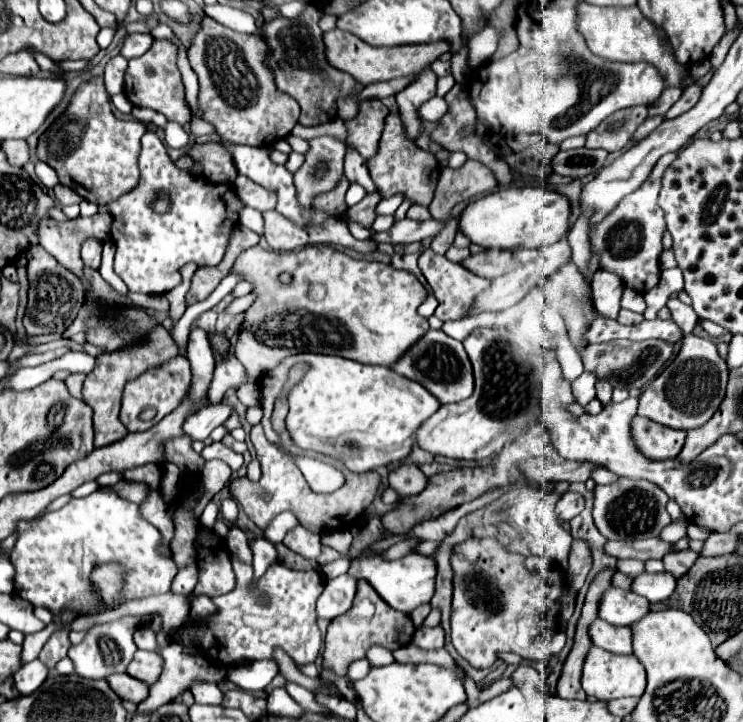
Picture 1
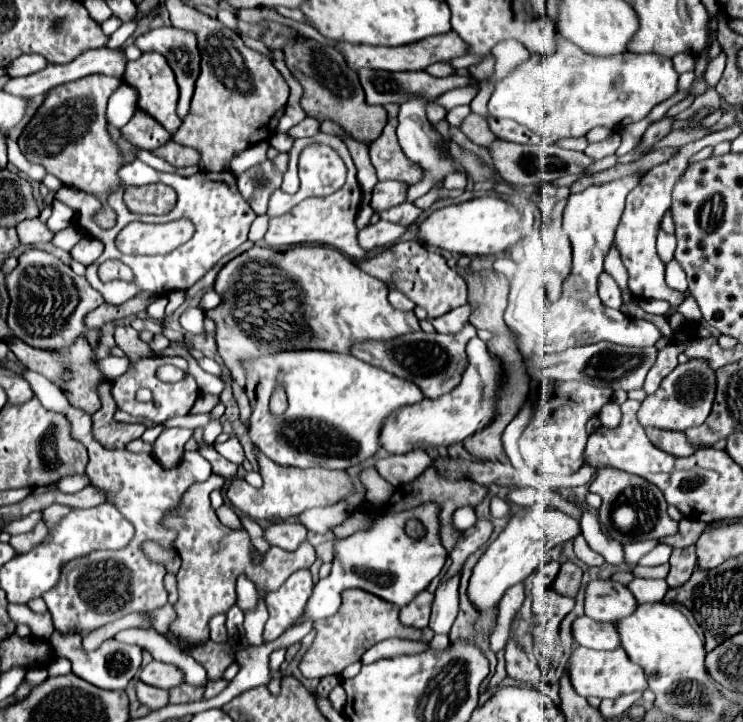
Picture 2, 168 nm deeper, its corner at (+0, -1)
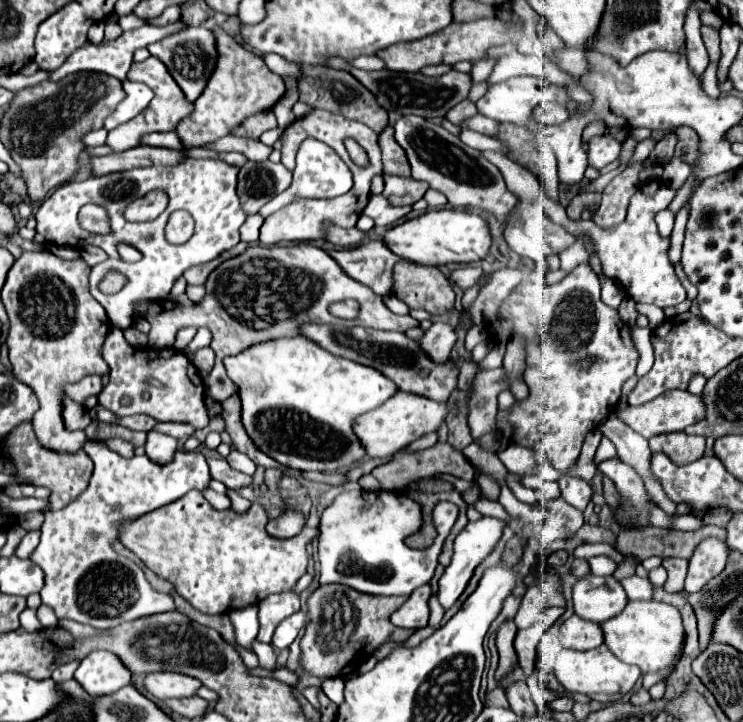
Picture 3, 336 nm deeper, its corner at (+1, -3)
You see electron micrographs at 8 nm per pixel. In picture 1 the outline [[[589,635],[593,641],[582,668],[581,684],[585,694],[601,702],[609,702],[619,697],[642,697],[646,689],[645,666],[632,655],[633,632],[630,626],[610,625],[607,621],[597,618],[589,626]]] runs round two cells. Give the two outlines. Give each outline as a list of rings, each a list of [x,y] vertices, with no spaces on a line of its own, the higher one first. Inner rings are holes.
[[[597,618],[589,626],[589,635],[593,645],[600,649],[622,655],[633,653],[633,632],[630,626],[610,625]]]
[[[590,647],[582,668],[581,684],[585,694],[601,702],[609,702],[619,697],[642,697],[646,689],[645,666],[635,655],[615,654],[600,647]]]

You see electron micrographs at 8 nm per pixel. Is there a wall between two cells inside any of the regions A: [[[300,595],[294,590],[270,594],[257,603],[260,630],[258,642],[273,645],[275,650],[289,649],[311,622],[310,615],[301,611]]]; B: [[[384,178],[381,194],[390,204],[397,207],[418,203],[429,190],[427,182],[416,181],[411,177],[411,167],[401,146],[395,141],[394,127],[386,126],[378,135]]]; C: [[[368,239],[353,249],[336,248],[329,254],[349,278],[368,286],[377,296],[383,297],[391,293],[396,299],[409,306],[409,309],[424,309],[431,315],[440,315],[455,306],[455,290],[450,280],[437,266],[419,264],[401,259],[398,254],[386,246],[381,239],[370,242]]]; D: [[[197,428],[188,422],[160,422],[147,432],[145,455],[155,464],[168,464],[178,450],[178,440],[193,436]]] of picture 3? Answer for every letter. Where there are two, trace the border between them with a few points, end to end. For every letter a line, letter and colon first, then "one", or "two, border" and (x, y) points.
A: two, border (300, 611), (294, 611), (289, 614), (275, 628), (271, 643)
B: two, border (383, 176), (392, 174), (410, 177)
C: two, border (400, 258), (393, 266), (391, 293)
D: two, border (152, 429), (167, 433), (177, 440)

